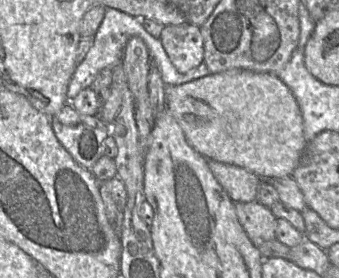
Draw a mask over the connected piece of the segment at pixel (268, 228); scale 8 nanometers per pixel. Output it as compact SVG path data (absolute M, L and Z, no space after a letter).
M257 200L234 204L239 222L257 247L265 241L276 238L276 217L269 207Z

